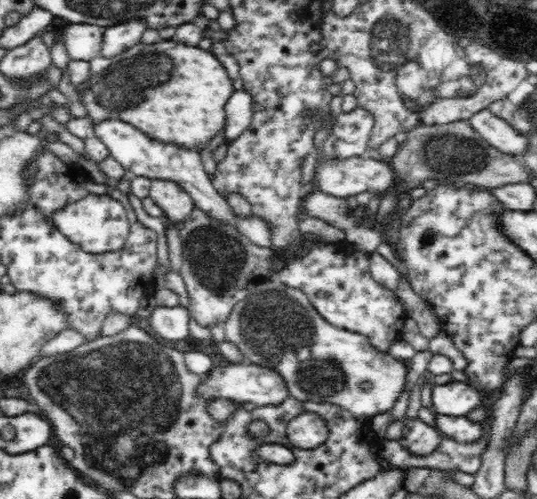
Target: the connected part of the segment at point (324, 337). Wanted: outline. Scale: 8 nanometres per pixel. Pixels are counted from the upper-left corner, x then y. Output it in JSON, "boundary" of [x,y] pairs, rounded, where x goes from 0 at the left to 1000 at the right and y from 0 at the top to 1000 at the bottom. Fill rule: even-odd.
{"boundary":[[[488,561],[486,565],[475,567],[466,577],[462,591],[434,615],[425,639],[417,645],[417,665],[423,683],[445,687],[447,705],[451,705],[451,713],[456,717],[460,727],[466,729],[471,725],[480,731],[484,729],[486,733],[503,735],[505,741],[520,745],[520,749],[523,749],[533,762],[533,774],[536,774],[536,784],[540,786],[542,796],[557,800],[559,804],[624,810],[644,818],[644,822],[654,824],[655,830],[680,830],[680,836],[667,836],[674,838],[674,842],[693,842],[698,832],[713,830],[719,824],[730,822],[737,804],[752,786],[752,776],[756,774],[756,752],[762,739],[758,725],[745,723],[734,713],[728,713],[723,705],[713,705],[704,697],[698,697],[689,687],[687,675],[650,661],[633,659],[631,655],[613,649],[592,625],[588,625],[585,617],[581,617],[579,603],[574,601],[572,591],[562,581],[542,577],[527,567],[512,569],[512,565],[501,561]],[[676,766],[695,768],[696,774],[691,774],[691,782],[676,782],[676,778],[672,778]]]}

